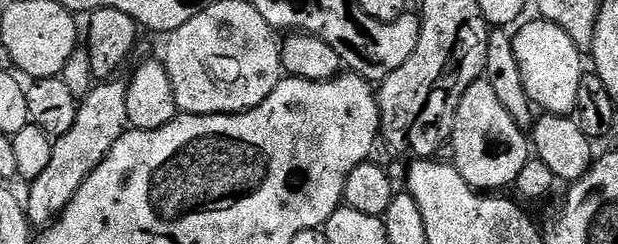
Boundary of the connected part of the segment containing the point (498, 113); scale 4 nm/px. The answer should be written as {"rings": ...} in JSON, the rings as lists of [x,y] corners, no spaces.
{"rings":[[[479,78],[476,82],[472,82],[472,86],[468,86],[468,90],[464,90],[464,98],[460,98],[460,106],[456,110],[449,147],[454,148],[452,157],[454,167],[458,169],[464,182],[468,182],[475,190],[509,189],[520,174],[520,170],[524,170],[524,166],[532,158],[532,144],[527,133],[520,126],[516,126],[516,122],[512,122],[512,114],[504,110],[498,95],[492,91],[492,86],[488,86],[485,78]]]}

